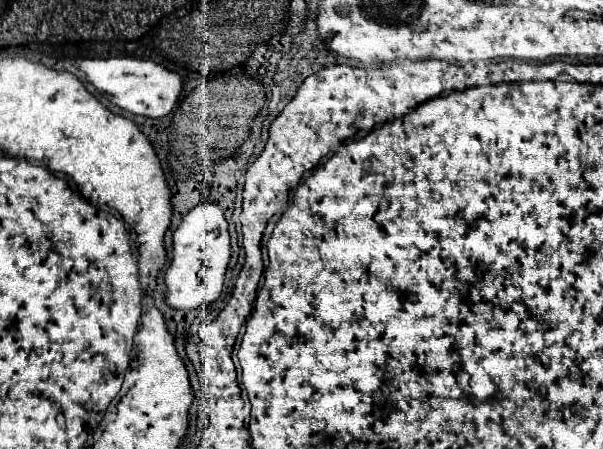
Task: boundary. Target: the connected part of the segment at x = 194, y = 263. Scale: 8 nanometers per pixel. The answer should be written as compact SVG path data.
M204 202L190 210L174 232L174 258L164 274L168 286L166 302L178 310L192 310L214 302L224 286L224 274L230 262L230 236L224 210L218 204Z

